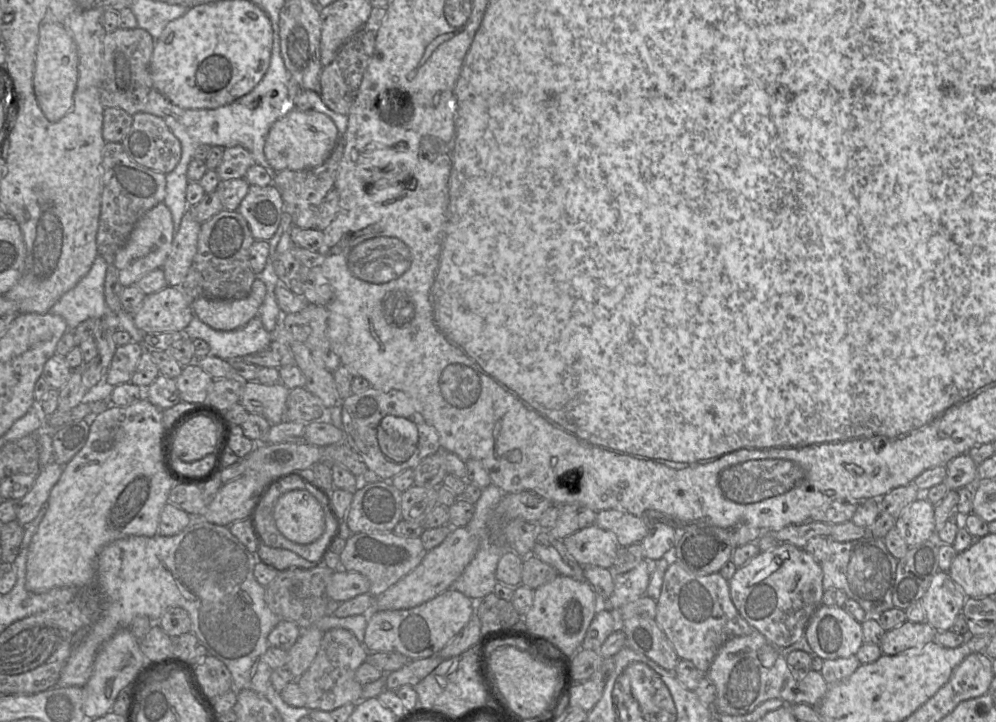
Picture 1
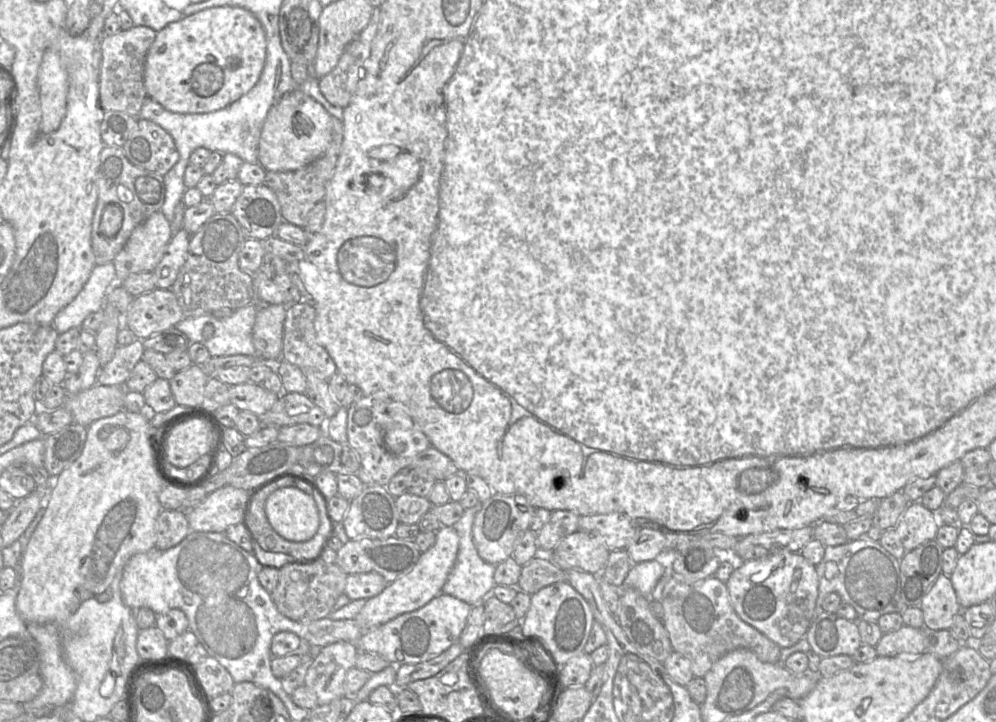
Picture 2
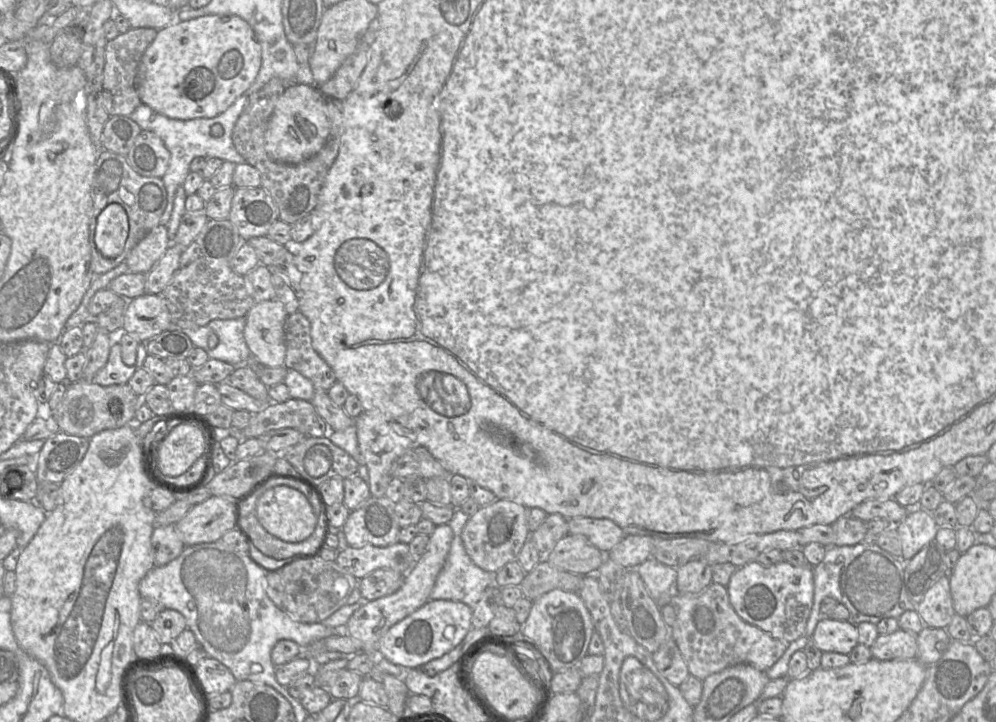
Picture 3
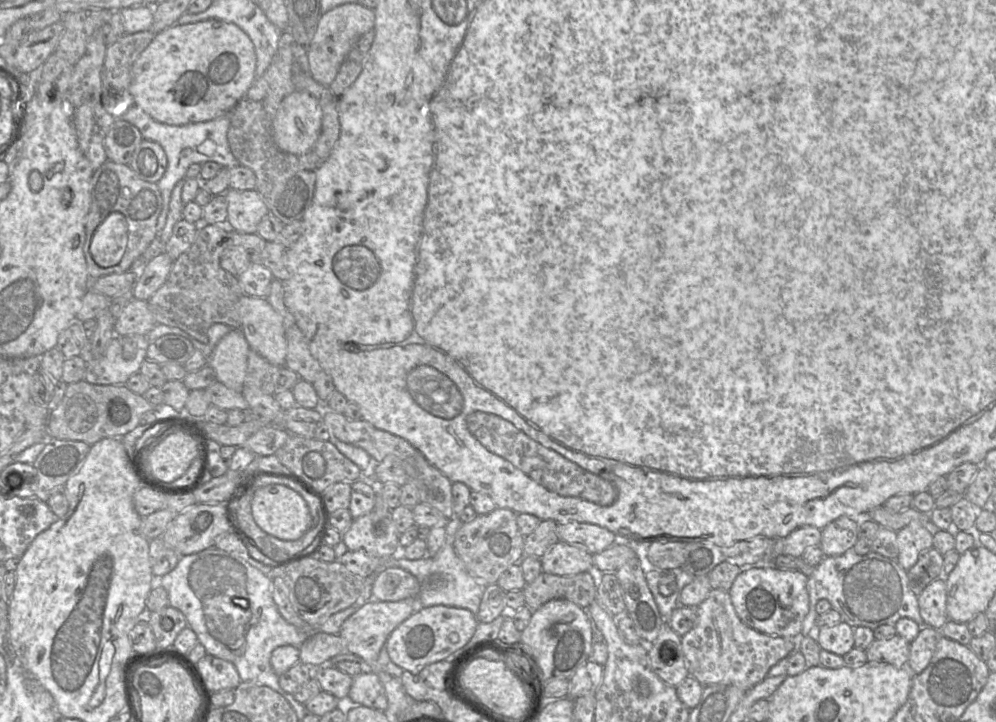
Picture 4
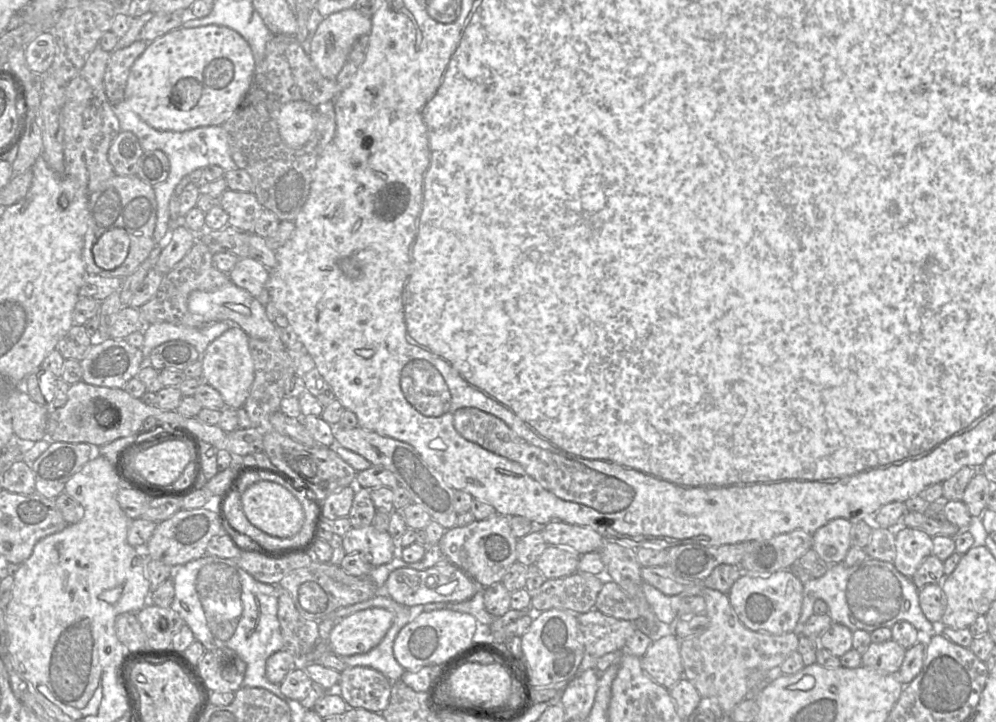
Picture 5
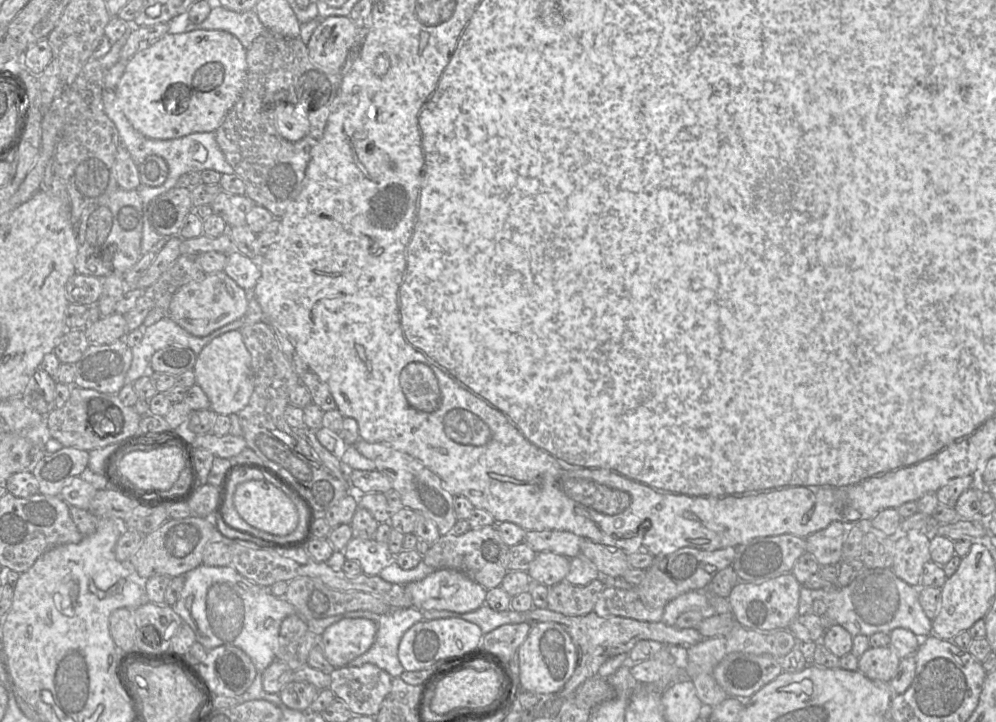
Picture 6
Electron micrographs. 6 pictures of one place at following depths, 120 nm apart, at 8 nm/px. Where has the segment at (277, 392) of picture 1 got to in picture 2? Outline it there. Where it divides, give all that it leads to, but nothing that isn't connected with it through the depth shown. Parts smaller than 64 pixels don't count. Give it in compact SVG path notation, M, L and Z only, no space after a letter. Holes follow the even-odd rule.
M246 382L229 385L230 403L240 411L249 411L261 416L269 411L279 399L279 395L266 390L261 384Z

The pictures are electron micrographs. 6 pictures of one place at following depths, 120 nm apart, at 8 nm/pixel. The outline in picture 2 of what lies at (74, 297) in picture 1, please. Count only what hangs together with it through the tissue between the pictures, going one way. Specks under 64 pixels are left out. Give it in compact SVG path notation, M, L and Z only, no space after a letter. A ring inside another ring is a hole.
M113 262L96 265L78 295L55 316L52 326L59 334L71 328L81 328L89 314L103 309L106 294L116 283Z

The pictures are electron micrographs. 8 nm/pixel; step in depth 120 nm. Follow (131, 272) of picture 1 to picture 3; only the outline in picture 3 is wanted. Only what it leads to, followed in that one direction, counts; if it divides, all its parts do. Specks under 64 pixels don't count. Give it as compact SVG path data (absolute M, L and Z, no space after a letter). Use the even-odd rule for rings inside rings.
M159 224L153 228L130 251L125 263L132 273L148 273L170 246L167 226Z

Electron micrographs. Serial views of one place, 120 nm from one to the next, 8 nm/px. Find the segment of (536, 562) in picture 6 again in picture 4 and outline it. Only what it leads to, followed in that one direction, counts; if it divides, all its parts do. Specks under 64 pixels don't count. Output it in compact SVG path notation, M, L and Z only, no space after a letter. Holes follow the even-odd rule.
M559 541L540 558L542 571L558 576L574 576L594 571L593 555L585 549Z

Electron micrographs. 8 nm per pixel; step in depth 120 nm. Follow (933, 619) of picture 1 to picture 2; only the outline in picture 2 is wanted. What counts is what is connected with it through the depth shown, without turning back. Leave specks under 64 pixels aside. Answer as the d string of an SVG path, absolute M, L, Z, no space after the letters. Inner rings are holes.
M941 573L920 603L927 631L950 630L954 618L962 613L950 577Z

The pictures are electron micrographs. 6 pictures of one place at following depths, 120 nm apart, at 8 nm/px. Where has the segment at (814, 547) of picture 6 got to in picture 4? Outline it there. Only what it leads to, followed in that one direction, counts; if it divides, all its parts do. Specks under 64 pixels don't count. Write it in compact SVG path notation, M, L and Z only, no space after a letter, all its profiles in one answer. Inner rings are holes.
M841 516L822 529L820 548L825 556L839 556L853 549L859 539L859 520Z

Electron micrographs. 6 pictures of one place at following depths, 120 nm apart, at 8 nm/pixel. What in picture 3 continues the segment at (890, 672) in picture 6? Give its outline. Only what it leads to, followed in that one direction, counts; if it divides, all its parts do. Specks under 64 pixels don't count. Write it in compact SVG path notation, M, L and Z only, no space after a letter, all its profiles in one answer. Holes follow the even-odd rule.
M901 628L888 635L879 635L870 647L872 657L877 660L916 659L917 635Z

